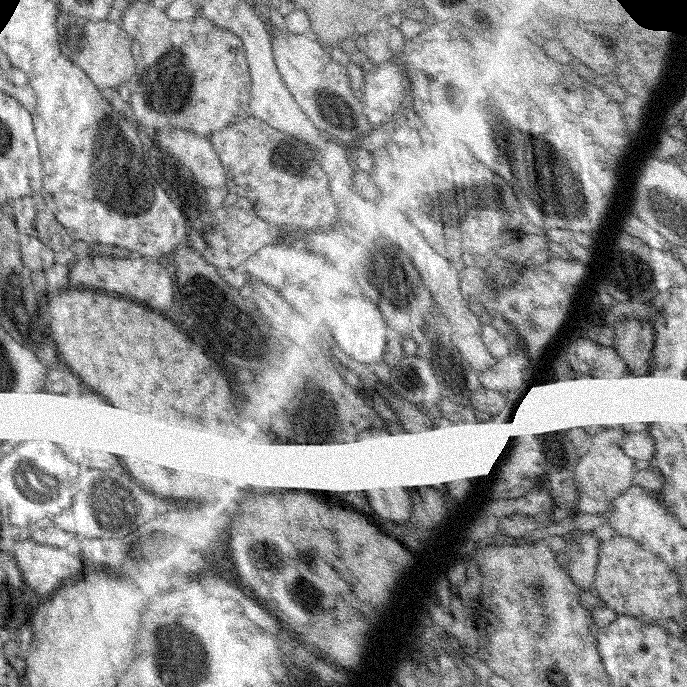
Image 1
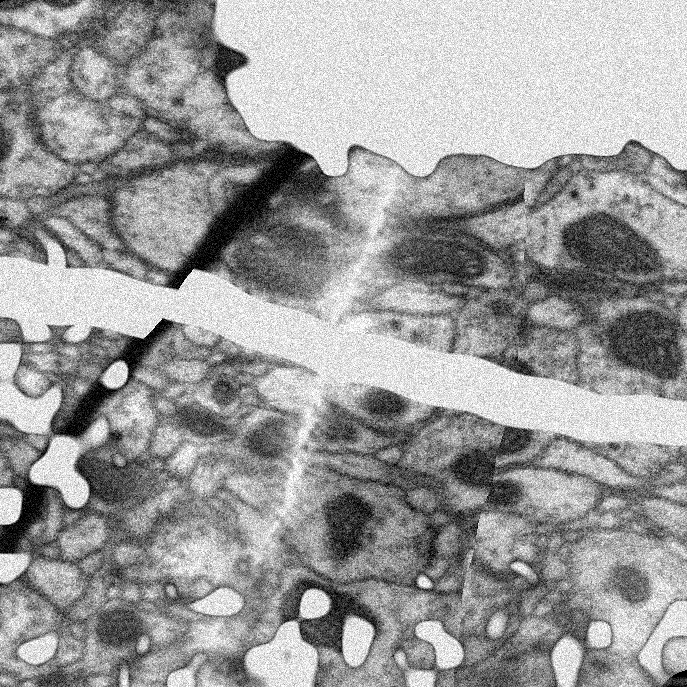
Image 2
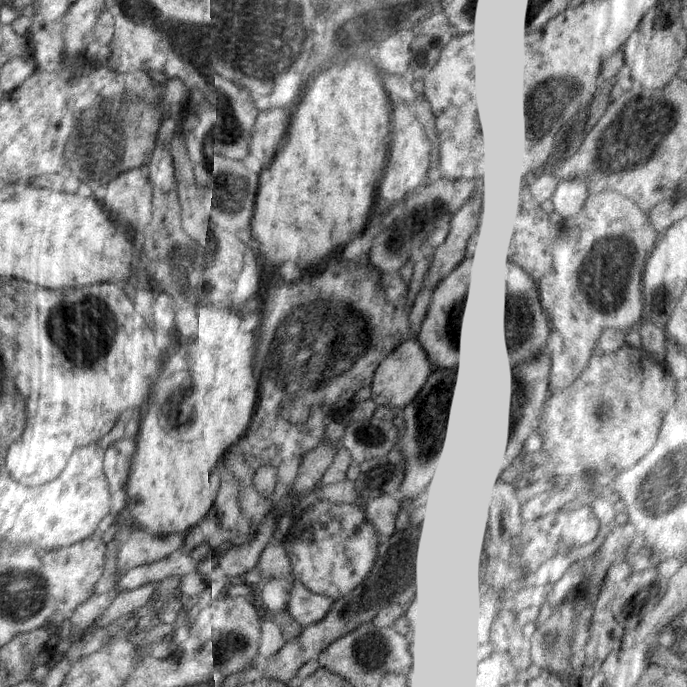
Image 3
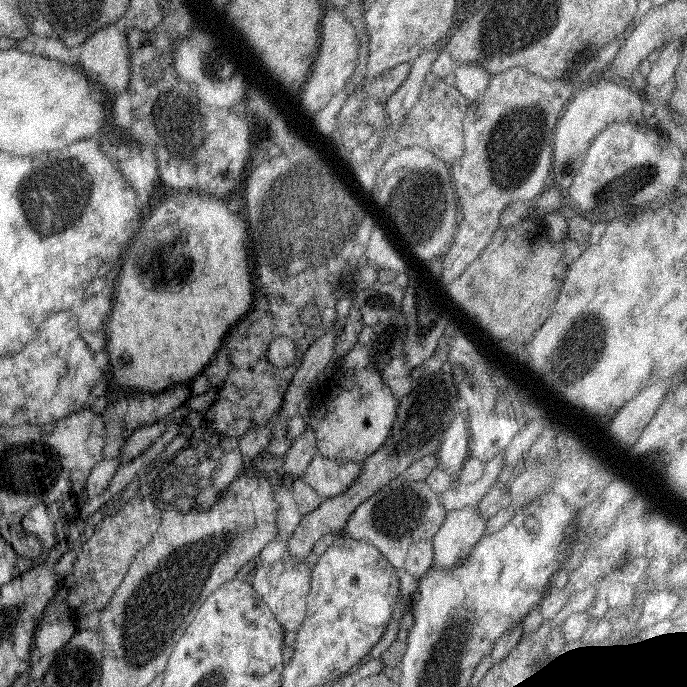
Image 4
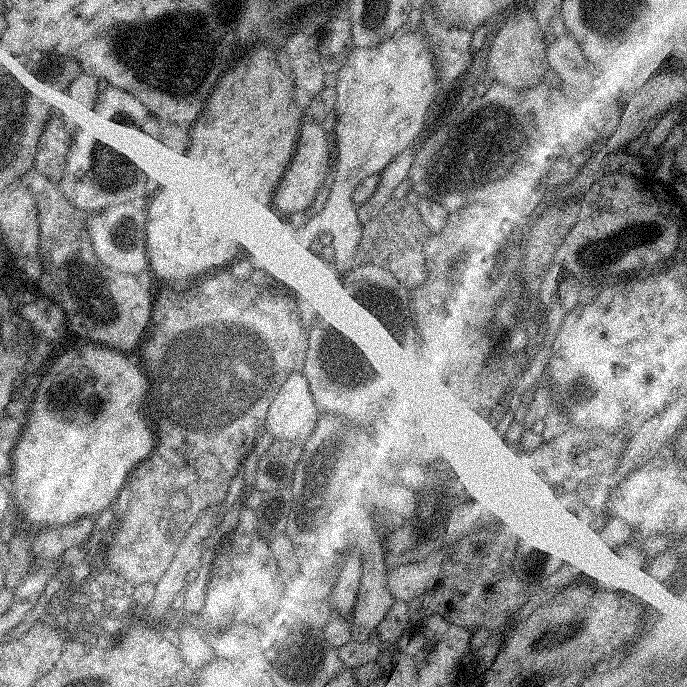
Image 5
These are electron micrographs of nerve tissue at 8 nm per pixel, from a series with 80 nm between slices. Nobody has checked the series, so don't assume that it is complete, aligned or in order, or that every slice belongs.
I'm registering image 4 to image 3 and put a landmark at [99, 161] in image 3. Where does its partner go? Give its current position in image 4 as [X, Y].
[75, 16]

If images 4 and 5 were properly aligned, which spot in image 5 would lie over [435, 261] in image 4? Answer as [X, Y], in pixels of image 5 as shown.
[373, 399]

